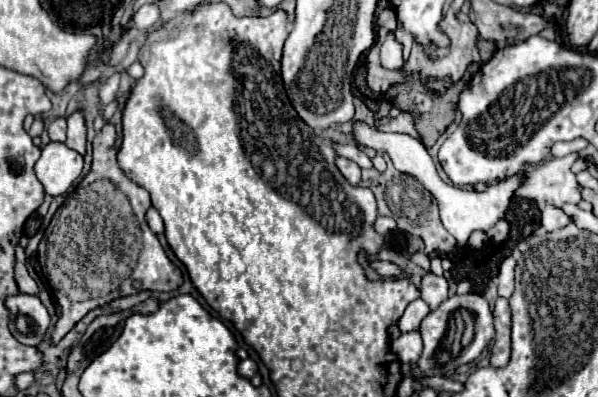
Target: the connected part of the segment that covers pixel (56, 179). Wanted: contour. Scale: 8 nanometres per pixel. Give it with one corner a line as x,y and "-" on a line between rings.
48,142
41,149
41,156
34,166
46,194
60,196
82,174
82,154
70,150
64,142

